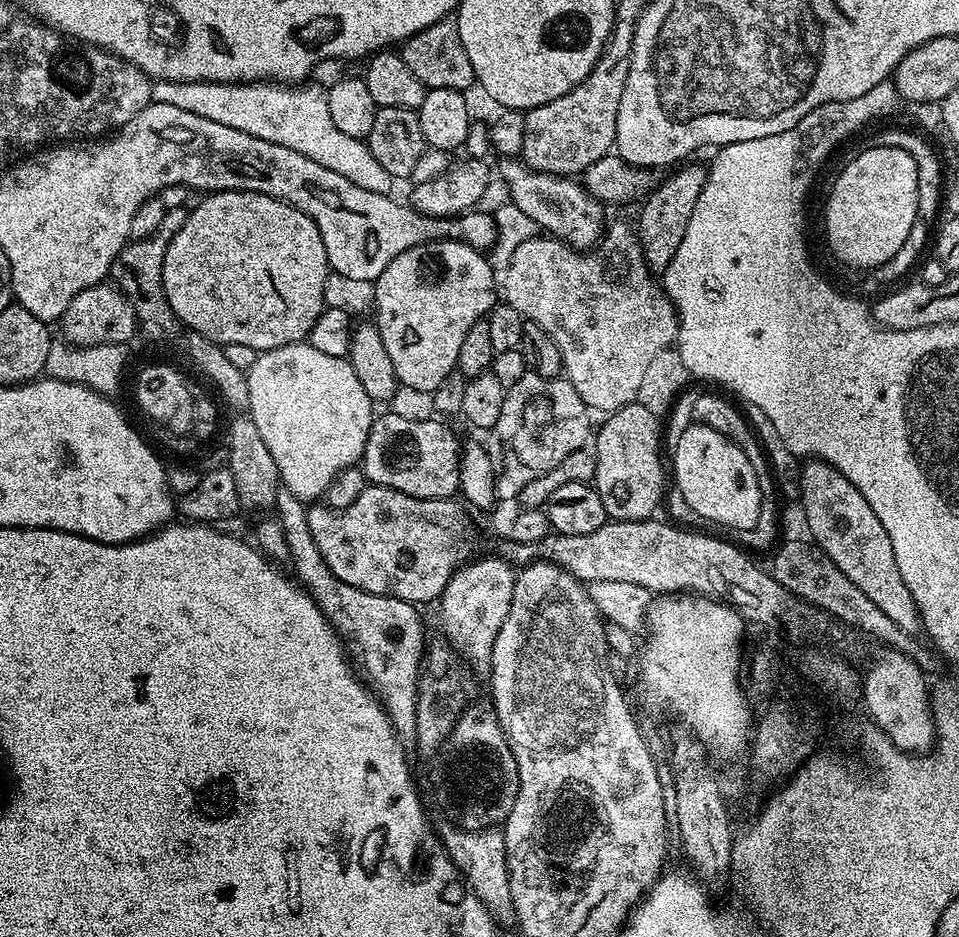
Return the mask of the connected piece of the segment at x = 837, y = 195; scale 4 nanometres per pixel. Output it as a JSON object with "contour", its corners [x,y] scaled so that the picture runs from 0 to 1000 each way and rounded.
{"contour":[[[916,156],[914,158],[902,157],[902,162],[897,162],[876,185],[872,188],[872,193],[868,196],[868,206],[863,209],[863,219],[859,222],[859,243],[863,247],[863,260],[868,264],[868,269],[880,282],[885,282],[888,286],[902,286],[908,288],[920,284],[924,280],[928,280],[928,275],[932,275],[932,271],[936,271],[936,267],[941,267],[941,258],[945,258],[945,250],[949,250],[949,241],[953,241],[957,237],[955,225],[961,219],[961,210],[957,203],[957,177],[953,173],[953,169],[949,169],[949,164],[945,164],[945,160],[936,160],[932,156]]]}

